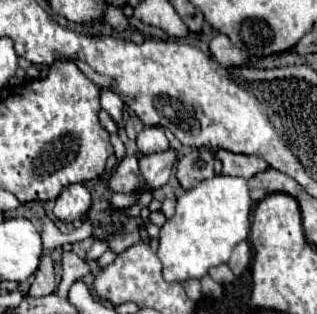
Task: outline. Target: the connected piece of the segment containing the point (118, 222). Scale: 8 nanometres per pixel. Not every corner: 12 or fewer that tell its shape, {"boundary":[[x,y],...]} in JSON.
{"boundary":[[96,199],[92,237],[116,255],[136,245],[150,221]]}

